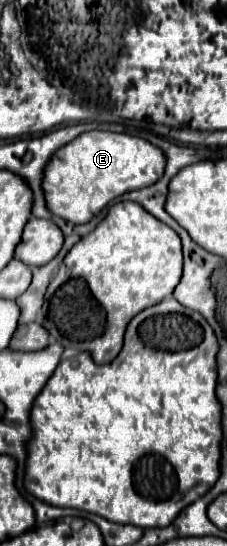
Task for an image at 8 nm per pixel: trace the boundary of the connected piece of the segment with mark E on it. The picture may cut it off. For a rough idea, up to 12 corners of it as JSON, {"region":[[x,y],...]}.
{"region":[[84,131],[44,169],[46,209],[88,223],[158,181],[164,153]]}

